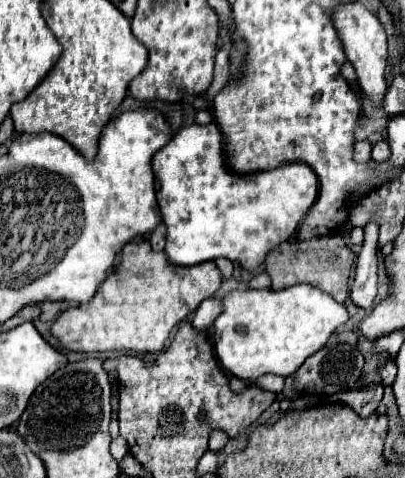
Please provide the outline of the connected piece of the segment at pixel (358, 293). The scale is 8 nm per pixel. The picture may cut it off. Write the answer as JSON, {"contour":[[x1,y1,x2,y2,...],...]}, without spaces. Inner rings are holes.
{"contour":[[372,219,364,229,366,237,356,261,356,275,350,297,358,307,370,309,378,291,378,221]]}

